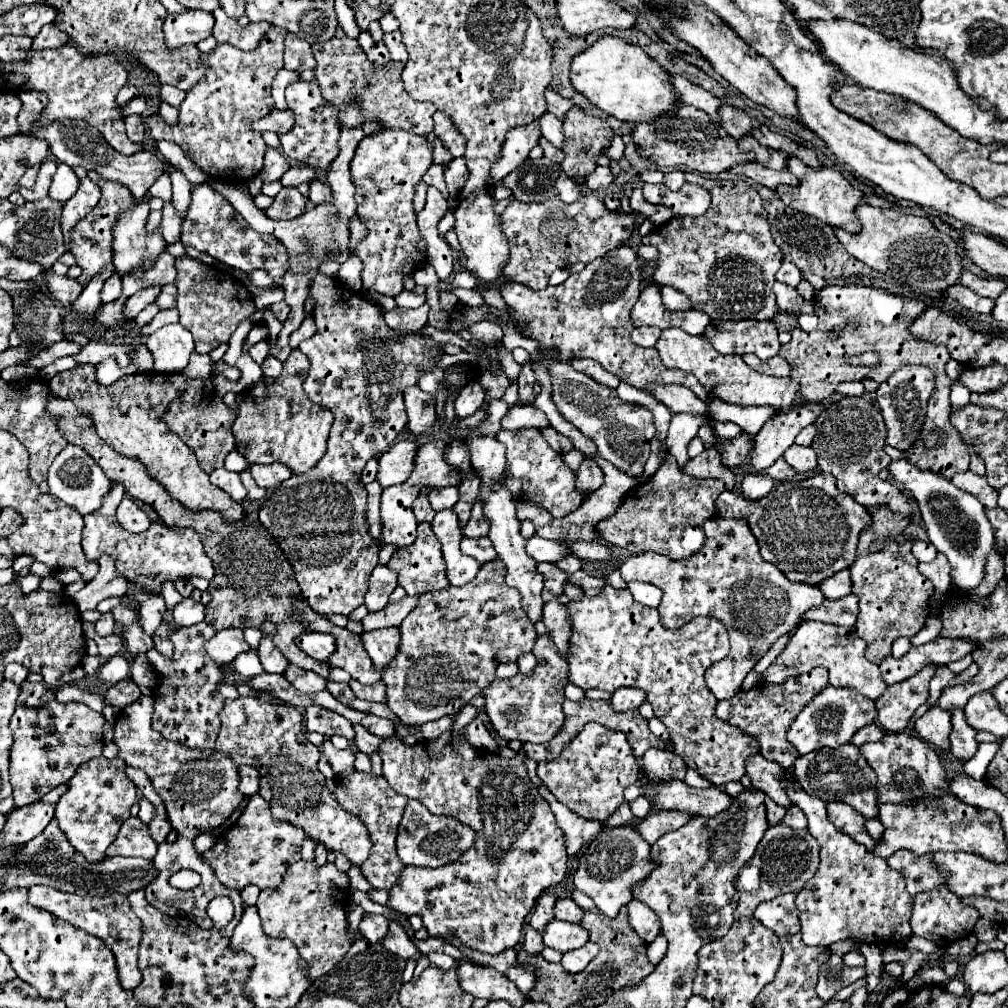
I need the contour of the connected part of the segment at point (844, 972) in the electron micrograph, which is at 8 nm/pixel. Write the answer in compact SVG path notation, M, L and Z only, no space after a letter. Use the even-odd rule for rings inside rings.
M844 940L844 942L828 946L830 958L828 958L828 962L822 964L820 974L818 974L818 984L816 984L818 998L828 1002L840 988L854 984L856 980L866 976L864 968L848 968L842 960L844 954L848 954L850 950L858 950L860 946L862 944L856 940Z

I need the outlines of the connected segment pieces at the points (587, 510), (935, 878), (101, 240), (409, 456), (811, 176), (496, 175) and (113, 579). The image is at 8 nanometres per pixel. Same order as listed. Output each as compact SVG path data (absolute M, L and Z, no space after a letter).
M596 456L596 462L600 464L600 468L602 468L602 472L604 472L604 484L602 484L596 492L592 492L592 496L586 500L586 504L584 504L582 508L578 508L578 510L572 512L570 516L564 516L564 518L558 520L558 518L552 518L550 512L546 512L546 510L544 510L542 506L538 506L538 504L518 502L518 504L516 504L518 520L520 520L520 522L522 522L522 520L530 520L530 522L536 526L536 534L538 534L538 536L560 540L564 546L568 546L570 540L594 540L594 538L598 538L598 530L596 530L598 522L604 520L604 518L610 518L610 516L618 510L618 506L622 504L624 496L626 496L630 490L634 490L634 488L640 484L640 480L634 480L632 476L626 476L624 472L620 472L618 468L614 468L610 462L600 460L598 456Z
M898 850L886 862L890 864L890 868L896 868L898 872L904 874L906 892L910 896L914 896L922 890L930 890L944 882L944 876L932 864L930 854L914 856L914 852L910 852L910 850Z
M88 172L88 178L92 178L100 190L102 190L102 198L98 202L98 206L86 214L72 230L70 230L70 252L76 256L78 260L78 266L82 268L82 274L78 278L78 282L82 286L86 286L102 268L104 264L112 258L112 226L118 218L118 212L126 210L126 208L132 208L132 202L134 202L134 196L130 194L130 190L118 182L110 182L102 176L98 176L98 172Z
M402 440L396 442L394 446L390 446L388 452L384 452L378 460L378 482L388 488L394 484L402 484L410 478L412 474L412 460L414 460L414 452L418 450L418 442L410 442L410 440Z
M790 158L788 160L788 170L798 176L800 180L800 186L778 186L776 192L780 196L780 200L802 212L802 214L808 214L808 216L814 216L834 228L842 228L846 232L860 232L862 230L862 224L860 220L854 216L854 210L858 208L858 204L862 204L862 192L852 186L840 170L832 168L832 166L824 166L822 170L816 170L816 168L810 168L806 166L800 158Z
M538 122L512 128L502 144L500 158L494 162L494 168L490 170L490 180L486 180L488 186L500 182L508 172L518 168L528 158L530 150L538 144L538 140L540 140Z
M102 556L100 558L100 572L96 574L94 580L90 580L78 594L72 596L72 600L76 602L78 610L94 610L98 602L102 602L104 598L110 596L124 596L128 590L128 582L122 580L120 576L116 576L116 568L110 556Z

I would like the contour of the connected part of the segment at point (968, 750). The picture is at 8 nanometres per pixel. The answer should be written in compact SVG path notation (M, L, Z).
M954 708L952 714L952 734L950 734L950 752L954 758L966 762L976 754L978 742L976 742L976 732L966 724L964 710Z

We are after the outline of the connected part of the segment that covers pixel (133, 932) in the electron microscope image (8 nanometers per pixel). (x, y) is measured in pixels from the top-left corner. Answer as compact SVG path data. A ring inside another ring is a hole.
M34 886L28 888L28 902L36 908L42 908L50 914L54 914L60 920L66 920L68 924L86 930L88 934L94 934L104 940L104 944L114 952L116 964L118 964L118 974L120 974L120 984L122 988L136 988L142 982L140 970L136 966L136 956L138 956L138 944L142 936L142 924L138 916L132 912L128 898L120 894L110 894L106 898L82 898L76 894L64 894L54 888L42 888Z

